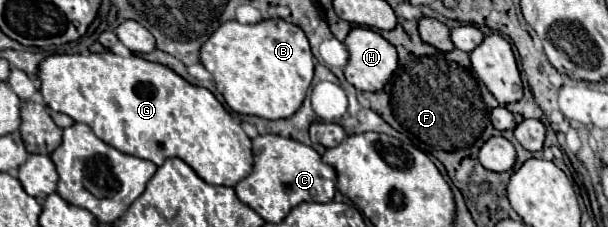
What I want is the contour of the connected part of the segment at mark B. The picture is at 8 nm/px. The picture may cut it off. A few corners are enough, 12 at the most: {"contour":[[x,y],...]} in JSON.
{"contour":[[225,21],[199,59],[235,113],[291,117],[315,67],[303,29]]}

